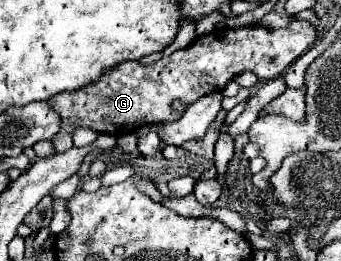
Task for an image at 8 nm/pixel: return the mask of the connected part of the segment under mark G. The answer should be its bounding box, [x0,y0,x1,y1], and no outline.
[47,19,315,151]

